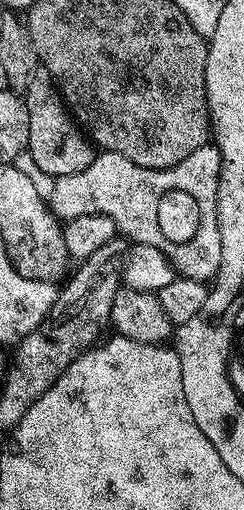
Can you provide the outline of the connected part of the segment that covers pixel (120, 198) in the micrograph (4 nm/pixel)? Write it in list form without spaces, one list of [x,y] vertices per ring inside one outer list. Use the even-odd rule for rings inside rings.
[[[214,143],[198,147],[194,155],[188,155],[186,159],[182,159],[182,163],[169,169],[138,167],[122,155],[100,151],[90,167],[86,167],[86,171],[55,178],[50,208],[57,218],[64,221],[74,219],[79,213],[106,215],[114,219],[117,230],[129,242],[158,247],[158,251],[166,254],[181,276],[208,283],[215,278],[222,263],[222,235],[218,231],[216,204],[223,162],[220,148]],[[170,191],[186,191],[194,199],[194,203],[198,203],[198,231],[194,231],[194,239],[186,243],[168,241],[158,227],[158,199],[162,199],[162,195]]]

